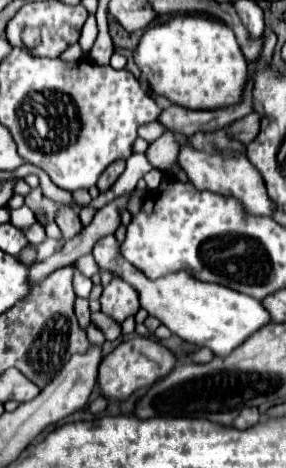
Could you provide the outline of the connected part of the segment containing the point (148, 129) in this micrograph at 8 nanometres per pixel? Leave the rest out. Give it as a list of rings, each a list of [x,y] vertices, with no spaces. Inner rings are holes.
[[[150,122],[150,124],[144,124],[144,126],[138,128],[140,138],[144,138],[144,140],[148,140],[148,142],[158,140],[164,132],[166,132],[166,126],[164,126],[164,124],[158,124],[158,122]]]

